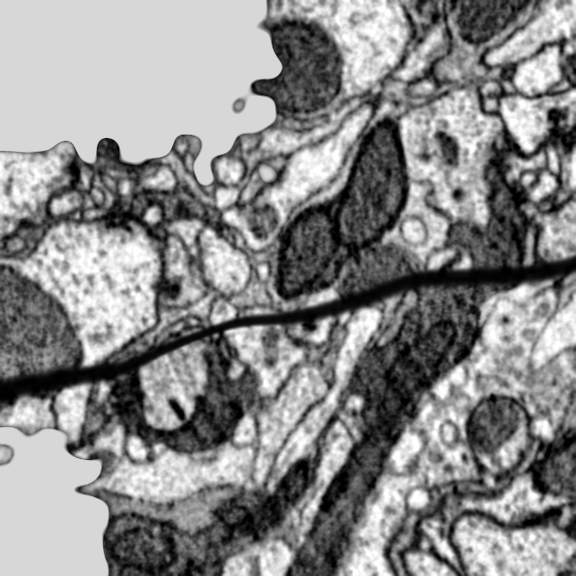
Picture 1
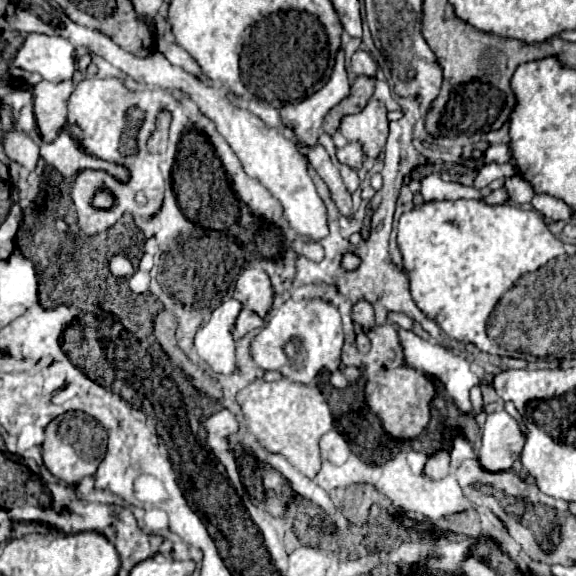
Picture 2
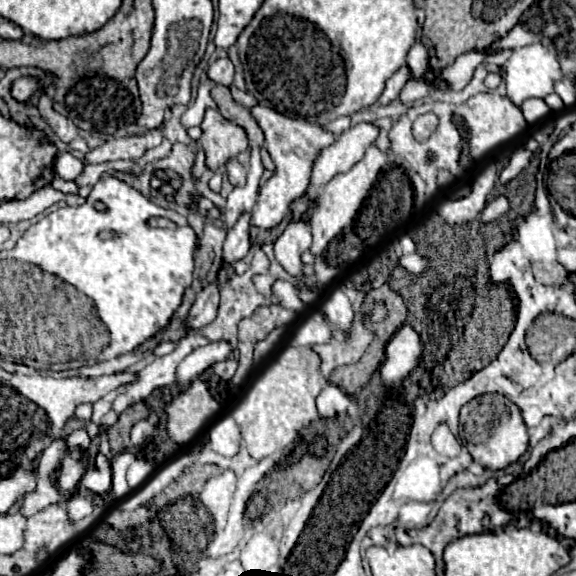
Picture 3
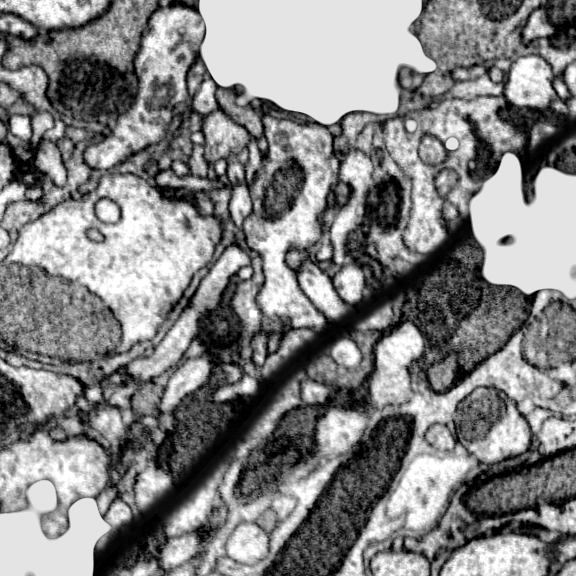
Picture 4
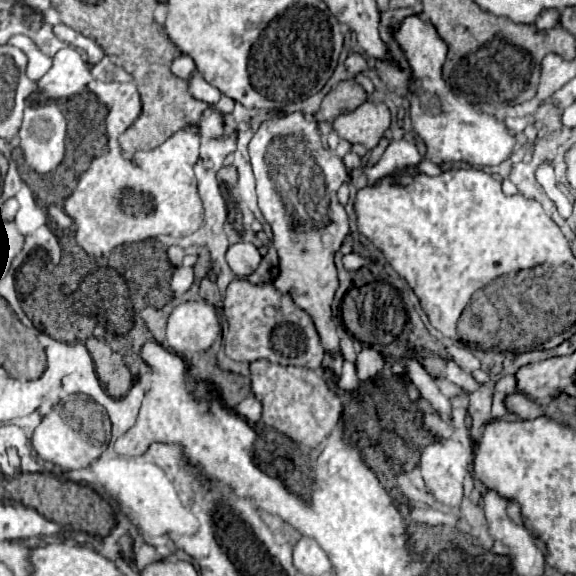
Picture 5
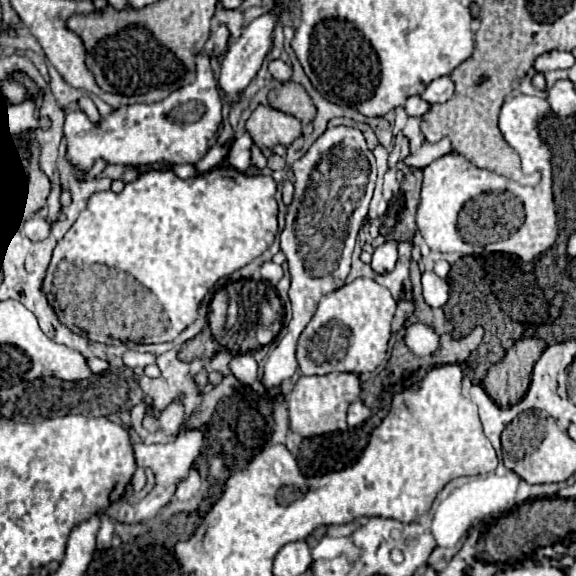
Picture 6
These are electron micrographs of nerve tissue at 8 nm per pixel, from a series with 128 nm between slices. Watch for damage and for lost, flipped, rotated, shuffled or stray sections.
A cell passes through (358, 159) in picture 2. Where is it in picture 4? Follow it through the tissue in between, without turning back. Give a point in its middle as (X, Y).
(236, 173)

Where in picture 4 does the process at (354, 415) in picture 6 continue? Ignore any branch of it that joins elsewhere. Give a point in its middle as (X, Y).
(314, 393)

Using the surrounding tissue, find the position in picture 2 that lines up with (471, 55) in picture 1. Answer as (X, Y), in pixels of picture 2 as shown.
(107, 38)

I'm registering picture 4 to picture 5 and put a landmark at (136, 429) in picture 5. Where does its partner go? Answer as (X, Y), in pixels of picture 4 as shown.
(428, 418)

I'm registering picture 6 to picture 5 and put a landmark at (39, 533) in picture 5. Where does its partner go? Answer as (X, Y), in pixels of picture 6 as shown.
(566, 555)

